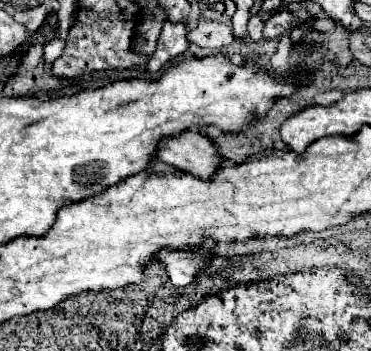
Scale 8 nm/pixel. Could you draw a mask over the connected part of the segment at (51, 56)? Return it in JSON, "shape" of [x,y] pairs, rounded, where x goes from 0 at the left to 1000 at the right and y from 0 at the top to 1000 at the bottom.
{"shape":[[[146,111],[146,117],[119,128],[119,185],[124,185],[129,208],[140,197],[140,174],[167,151],[167,140],[173,140],[173,117],[167,111]]]}

